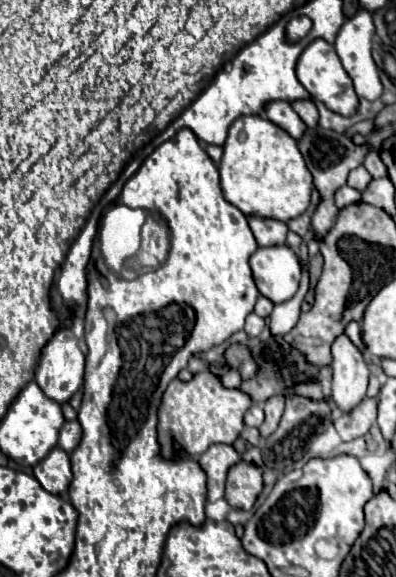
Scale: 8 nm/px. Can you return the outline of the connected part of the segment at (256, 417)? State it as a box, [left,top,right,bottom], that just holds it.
[245,404,263,428]

